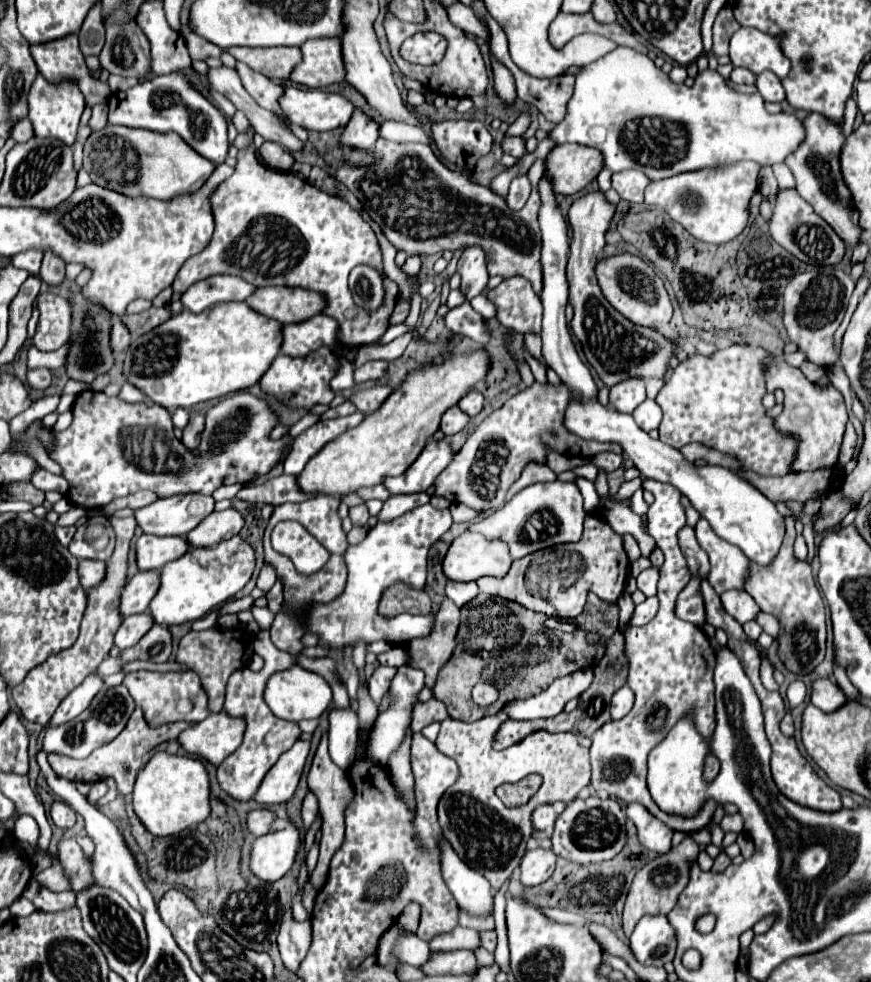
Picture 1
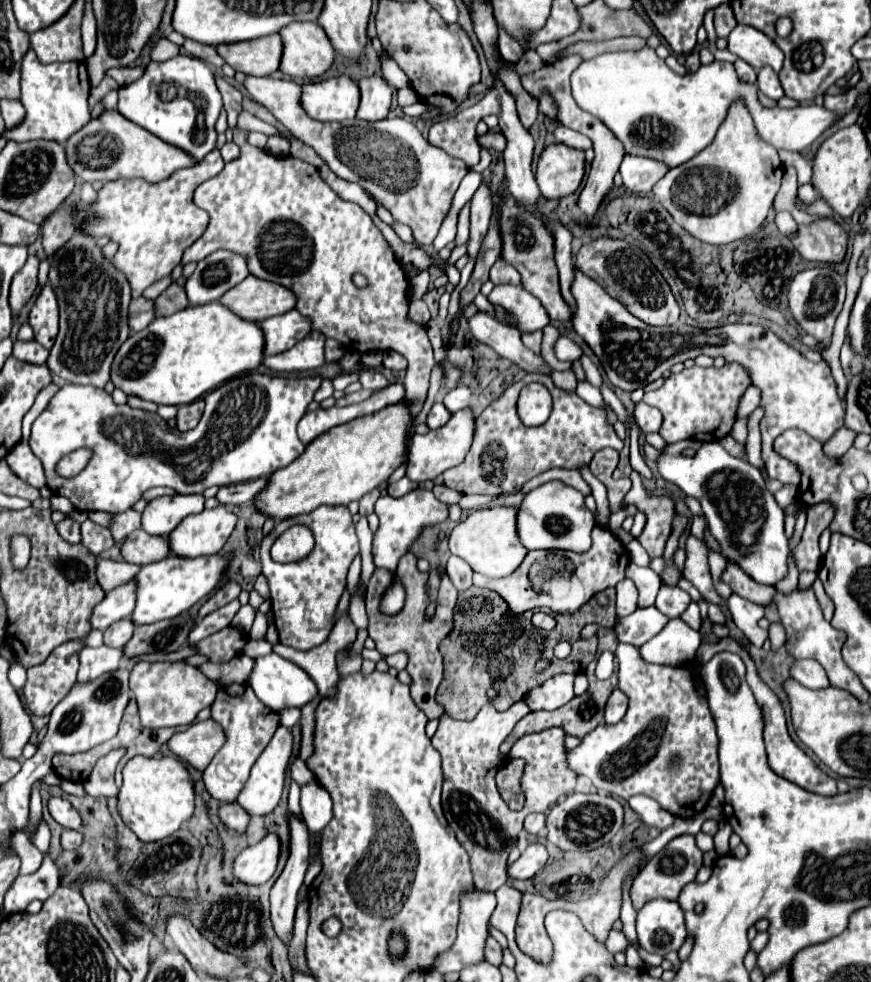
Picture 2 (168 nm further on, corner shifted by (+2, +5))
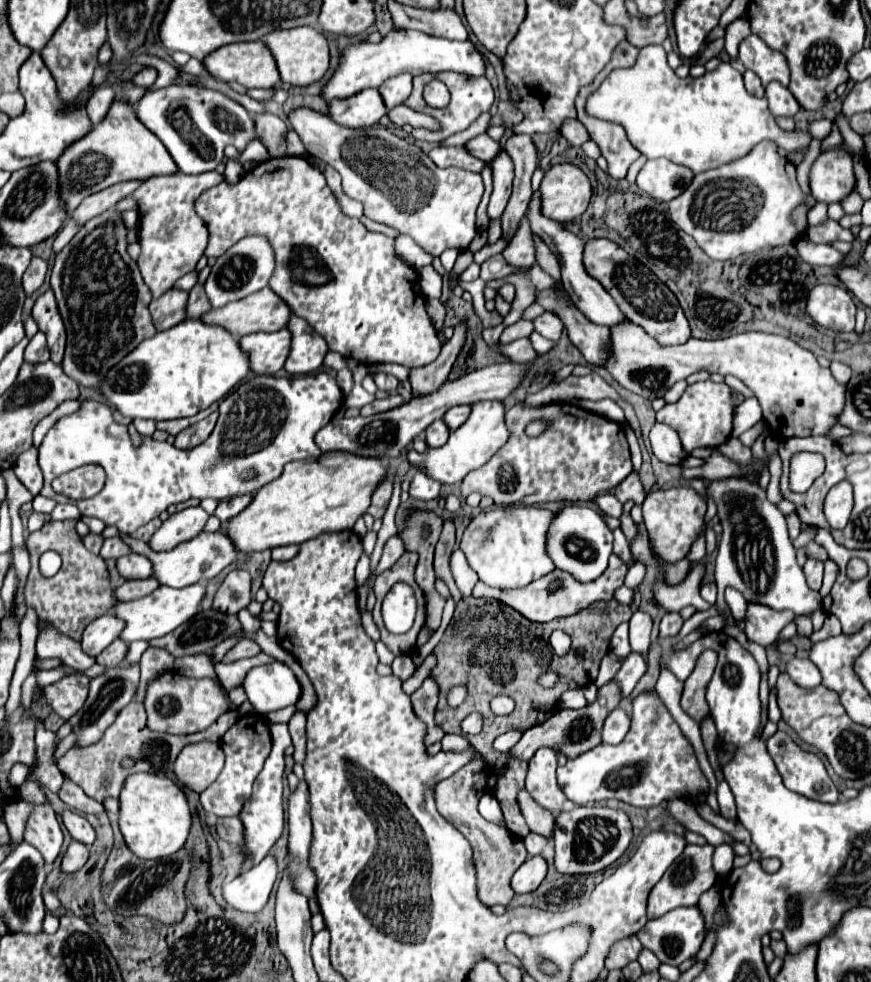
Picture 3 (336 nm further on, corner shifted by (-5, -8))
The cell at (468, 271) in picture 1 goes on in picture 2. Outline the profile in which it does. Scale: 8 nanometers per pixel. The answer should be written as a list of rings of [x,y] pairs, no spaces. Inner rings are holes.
[[[480,185],[470,201],[470,239],[468,239],[468,257],[474,261],[480,253],[480,245],[488,233],[490,225],[490,195],[492,191],[486,185]]]

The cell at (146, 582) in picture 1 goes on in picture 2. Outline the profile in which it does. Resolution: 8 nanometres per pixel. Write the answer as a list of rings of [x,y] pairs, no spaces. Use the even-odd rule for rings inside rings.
[[[128,581],[126,585],[120,585],[112,591],[106,593],[106,597],[100,601],[100,605],[96,605],[96,611],[90,619],[94,629],[106,629],[112,623],[130,617],[132,609],[136,605],[136,583]]]

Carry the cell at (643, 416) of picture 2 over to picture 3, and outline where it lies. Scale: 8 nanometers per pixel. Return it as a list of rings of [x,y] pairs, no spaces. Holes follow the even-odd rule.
[[[655,424],[651,428],[651,434],[649,434],[649,440],[651,440],[651,448],[653,448],[653,454],[665,462],[665,464],[675,464],[675,466],[681,466],[683,460],[689,456],[683,446],[681,446],[681,440],[677,436],[677,432],[667,426],[667,424]]]

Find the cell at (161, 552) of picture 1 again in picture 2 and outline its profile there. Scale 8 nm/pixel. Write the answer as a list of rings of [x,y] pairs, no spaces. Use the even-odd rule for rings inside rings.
[[[136,529],[134,533],[130,533],[122,545],[122,557],[128,563],[140,565],[140,567],[148,563],[156,563],[168,555],[170,555],[168,537],[148,535],[142,529]]]

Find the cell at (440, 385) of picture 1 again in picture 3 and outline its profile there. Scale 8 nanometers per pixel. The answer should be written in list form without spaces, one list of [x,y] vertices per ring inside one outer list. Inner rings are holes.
[[[331,452],[317,460],[291,462],[283,474],[259,490],[251,504],[233,516],[225,534],[239,552],[261,552],[277,546],[303,544],[325,532],[351,530],[355,520],[367,512],[375,486],[385,478],[379,460],[355,458],[355,454]]]

